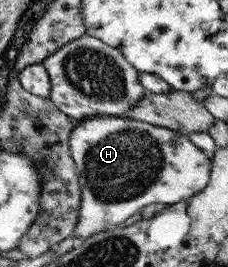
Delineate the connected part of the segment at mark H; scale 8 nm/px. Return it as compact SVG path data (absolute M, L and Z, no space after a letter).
M99 116L91 119L83 119L76 123L69 133L68 149L70 157L73 159L74 168L78 178L78 185L80 188L80 207L78 210L77 224L75 225L74 231L70 235L74 235L75 244L82 241L83 239L89 238L89 235L95 234L101 231L104 226L109 224L115 224L116 226L122 226L123 221L129 216L133 216L137 210L147 206L147 204L165 204L172 205L182 200L187 200L193 196L196 192L199 192L208 181L209 178L209 165L210 159L206 157L200 150L198 150L188 137L182 135L180 132L163 128L162 126L155 126L147 124L147 122L141 122L140 120L133 120L123 116L119 117L105 117Z

